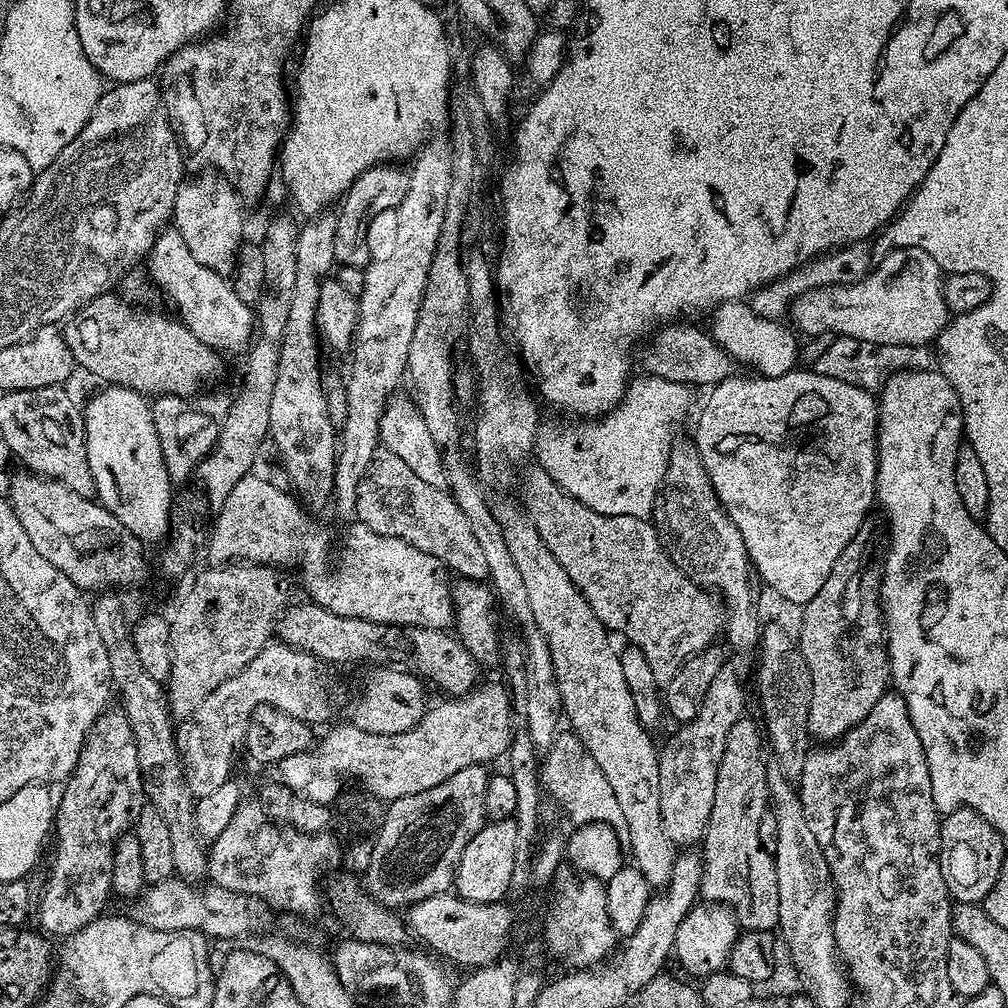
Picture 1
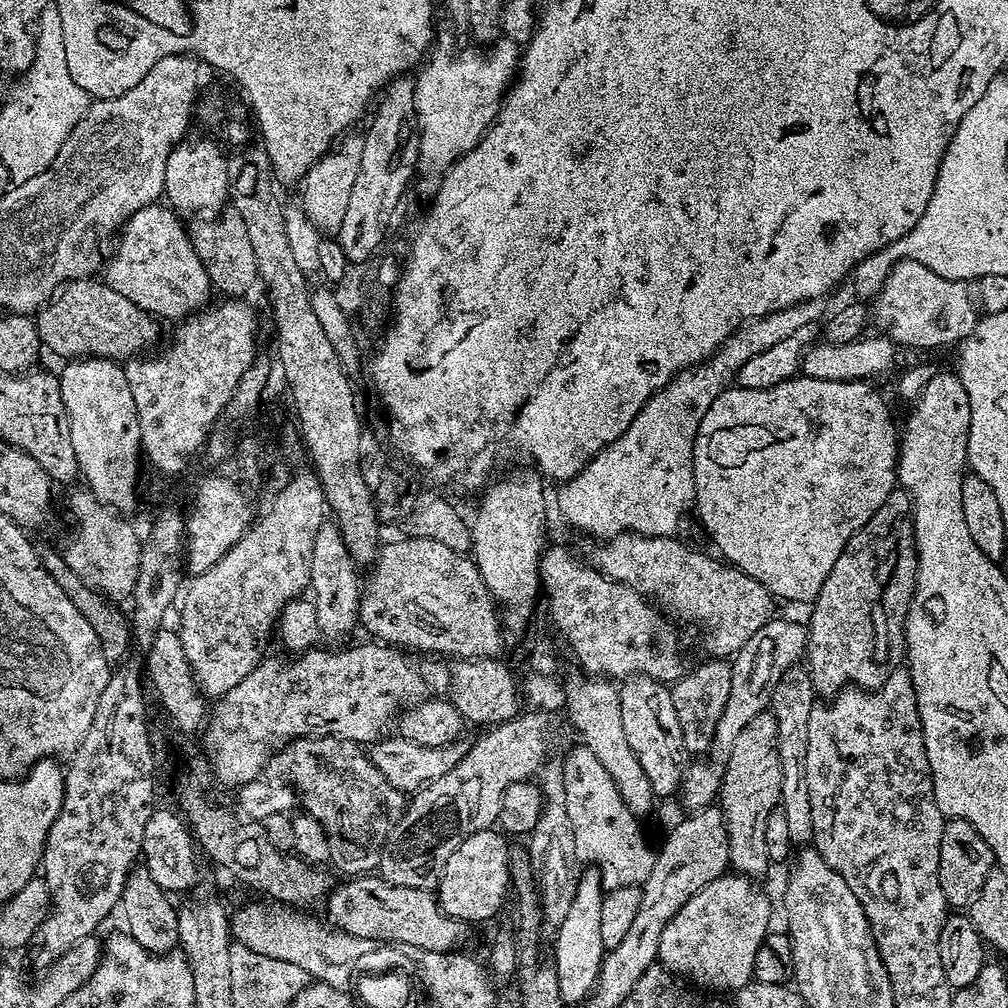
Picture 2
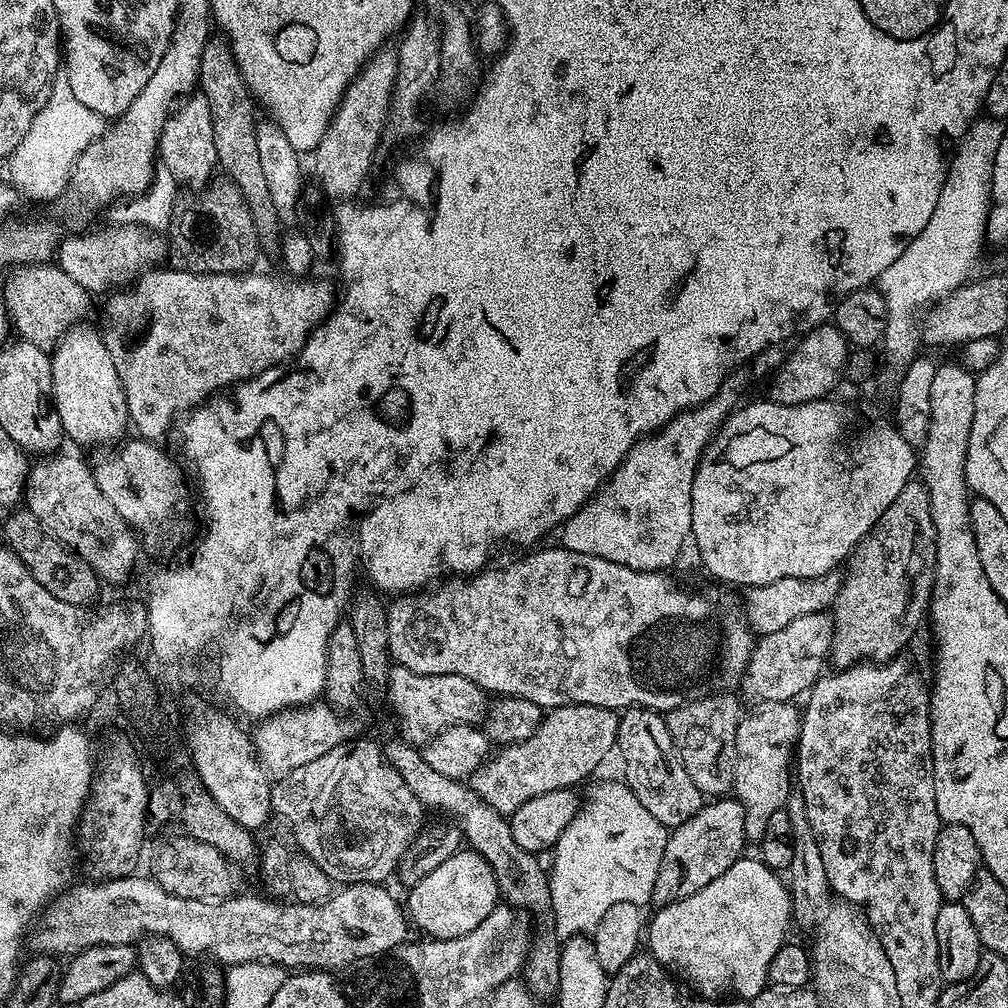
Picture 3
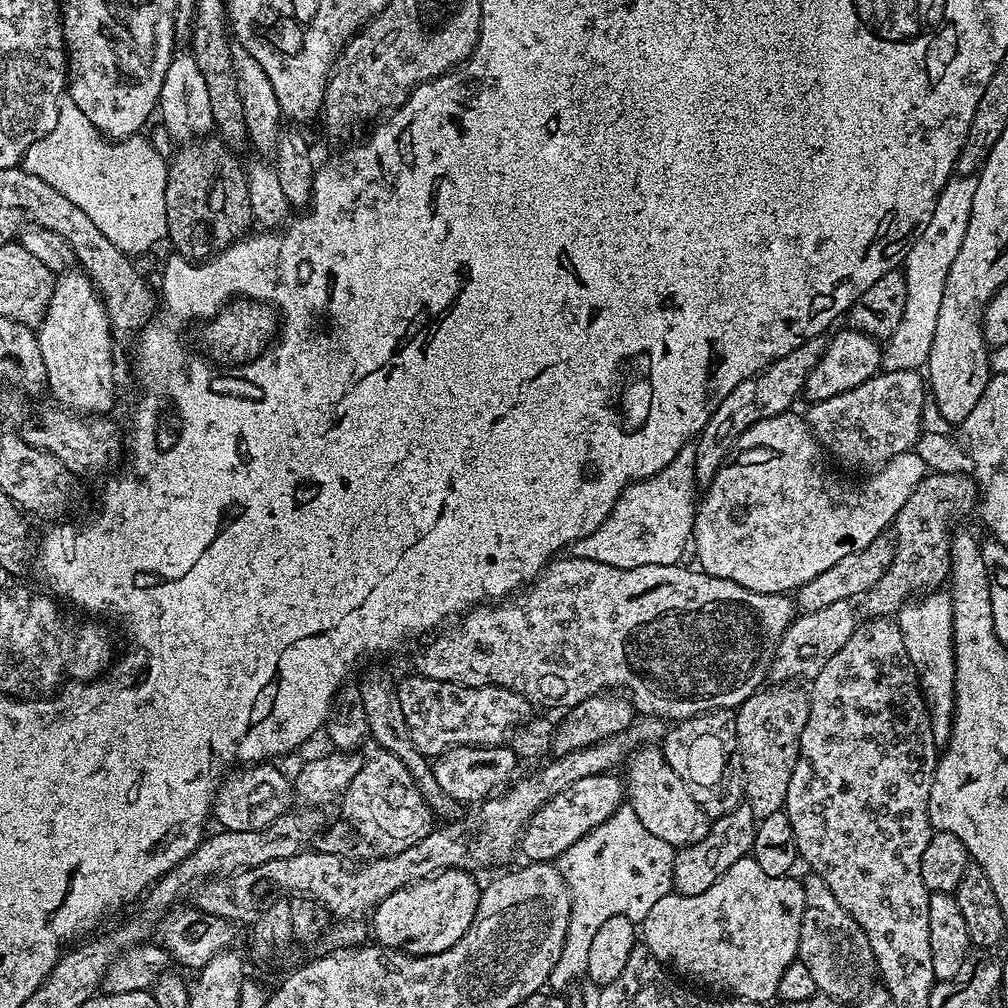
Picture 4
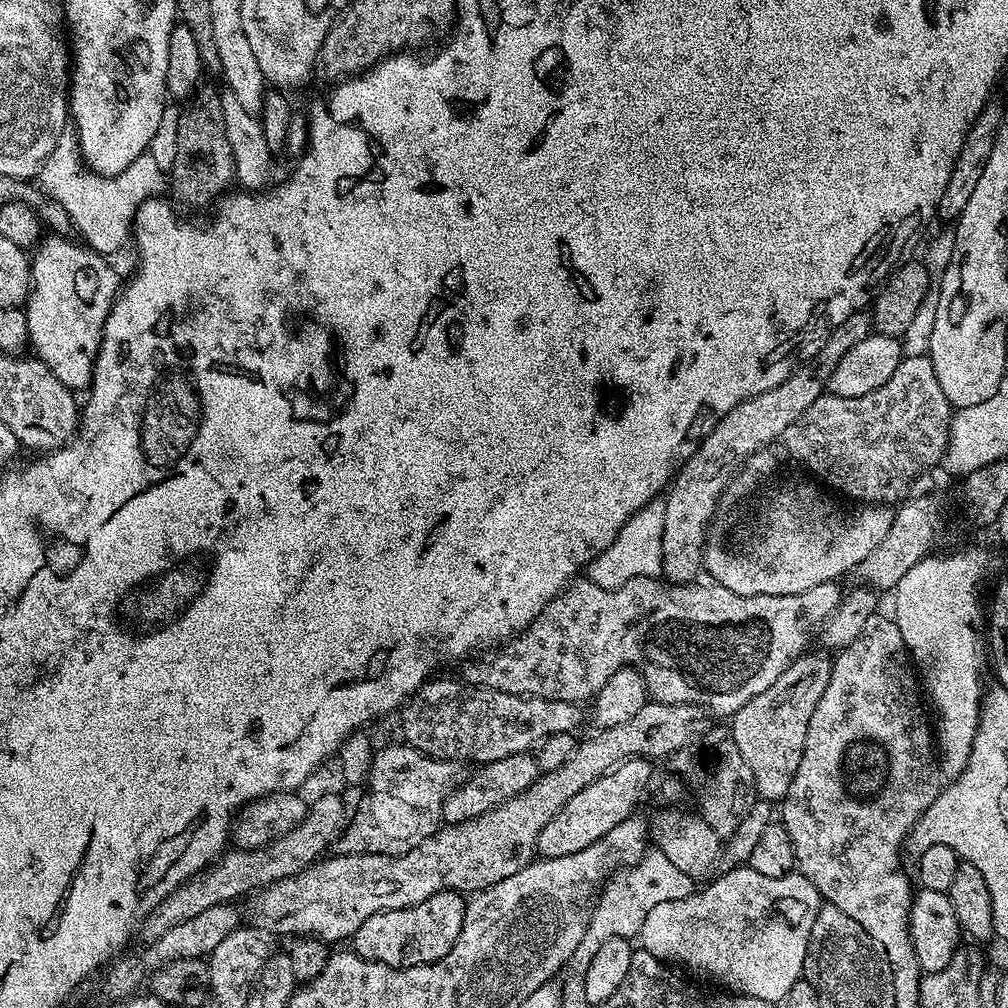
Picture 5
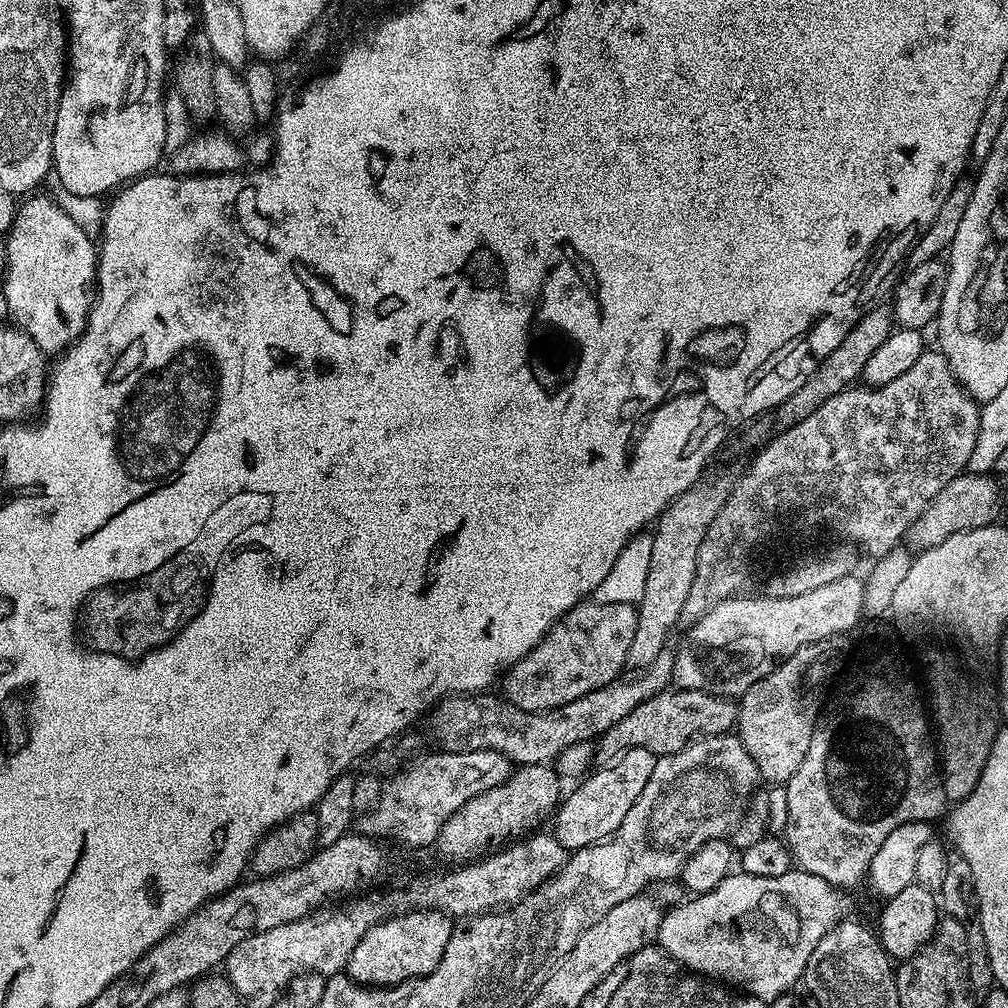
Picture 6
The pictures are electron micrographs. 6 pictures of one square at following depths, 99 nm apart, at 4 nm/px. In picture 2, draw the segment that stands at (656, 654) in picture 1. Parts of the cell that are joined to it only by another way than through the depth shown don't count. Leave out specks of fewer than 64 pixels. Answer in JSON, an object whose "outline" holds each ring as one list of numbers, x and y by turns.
{"outline":[[623,532,595,546,597,548,593,550,590,560,604,575,634,589,645,600,677,621,697,620,704,627,704,644,708,647,709,657,731,657,739,648,746,646,746,642,750,642,750,638,754,638,754,634,758,634,758,630,762,630,768,620,773,619,774,597,767,586,715,555,707,556,704,552,687,548,676,536,640,536,637,532]]}

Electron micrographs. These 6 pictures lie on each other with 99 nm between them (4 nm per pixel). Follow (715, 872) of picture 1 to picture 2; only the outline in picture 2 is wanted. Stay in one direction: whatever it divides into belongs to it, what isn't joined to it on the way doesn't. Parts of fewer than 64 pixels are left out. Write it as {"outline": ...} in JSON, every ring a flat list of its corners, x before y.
{"outline":[[771,711,759,712,742,734,734,738,734,750,724,763,724,783,720,785,718,807,726,822,728,835,728,863,733,873,760,878,770,861,766,854,766,818,780,803,782,790,782,762,778,762,778,722]]}

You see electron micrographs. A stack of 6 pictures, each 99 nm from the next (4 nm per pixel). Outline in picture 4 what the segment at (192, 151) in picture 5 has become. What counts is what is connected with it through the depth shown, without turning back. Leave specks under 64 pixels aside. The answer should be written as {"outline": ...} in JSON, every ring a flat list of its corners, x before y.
{"outline":[[216,134,181,143,175,149,166,178,166,226,167,239,179,255,211,257,253,227,246,168,236,156]]}

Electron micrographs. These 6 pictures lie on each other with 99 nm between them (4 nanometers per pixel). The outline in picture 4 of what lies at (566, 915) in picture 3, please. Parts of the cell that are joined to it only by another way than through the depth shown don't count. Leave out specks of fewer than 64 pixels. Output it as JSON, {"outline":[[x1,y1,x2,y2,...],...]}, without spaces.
{"outline":[[629,804,621,805,606,822,602,822,602,826,595,827,590,834,584,835,569,849,562,852,556,865,570,890,571,912,570,920,567,923,566,938,562,942,562,954,558,954,558,962,554,966,554,970,550,970,550,978,547,982,547,987,553,993,567,993,567,988,579,976,583,977,587,973,590,942,607,919,624,916,630,918,635,924,641,923,646,914,650,912,651,907,673,891,675,853,676,849,668,842,663,842,662,838,655,837,642,825,638,814,634,813]]}

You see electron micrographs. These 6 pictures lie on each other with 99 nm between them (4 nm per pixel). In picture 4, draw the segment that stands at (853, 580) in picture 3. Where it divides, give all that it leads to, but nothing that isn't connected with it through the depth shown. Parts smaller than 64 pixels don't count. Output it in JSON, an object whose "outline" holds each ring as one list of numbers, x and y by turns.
{"outline":[[929,471,922,478,922,482,918,482,918,486,914,490,914,494,910,494,910,498,906,498,906,506,902,506,902,510,898,510,894,521,894,551,892,553,892,561,886,570,886,574,882,574,882,578,878,578,876,585,872,587,866,594,868,600,868,608,873,617,888,618,893,614,899,613,905,604,909,603,921,590,936,590,941,587,940,584,949,579,952,574,952,537,953,529,948,529,948,520,952,520,955,516,960,516,963,512,968,512,977,507,980,498,980,489,976,483,976,479,967,476,965,472,933,472]]}

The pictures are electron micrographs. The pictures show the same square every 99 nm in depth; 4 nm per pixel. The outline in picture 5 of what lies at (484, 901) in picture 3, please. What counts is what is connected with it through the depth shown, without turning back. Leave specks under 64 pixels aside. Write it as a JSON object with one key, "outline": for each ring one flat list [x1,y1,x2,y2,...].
{"outline":[[455,890,439,892,409,908,386,910,366,918,350,937,351,951,362,958,380,962,391,968,409,968,433,964,450,954,450,946,458,938,464,921,465,897]]}

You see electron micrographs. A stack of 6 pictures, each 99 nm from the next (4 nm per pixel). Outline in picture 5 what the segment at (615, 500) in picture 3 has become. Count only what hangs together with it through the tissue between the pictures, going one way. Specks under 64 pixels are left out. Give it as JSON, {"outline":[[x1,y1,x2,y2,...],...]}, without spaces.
{"outline":[[657,498,652,500,642,510,638,510,618,530,614,542,602,550,591,562,586,569,586,579,594,582,603,588,617,588,634,578,643,576,659,577,664,565,662,558,662,526,664,525,664,502,663,499]]}

